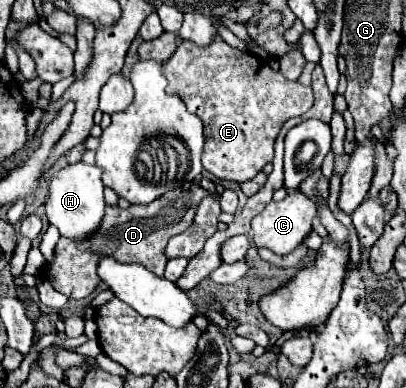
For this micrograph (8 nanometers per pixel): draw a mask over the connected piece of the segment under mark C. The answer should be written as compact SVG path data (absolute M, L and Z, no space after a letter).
M303 192L287 194L281 202L269 202L267 208L253 218L251 236L257 248L269 248L275 254L289 254L295 246L299 246L311 232L311 220L315 218L317 208L315 202L305 198Z

